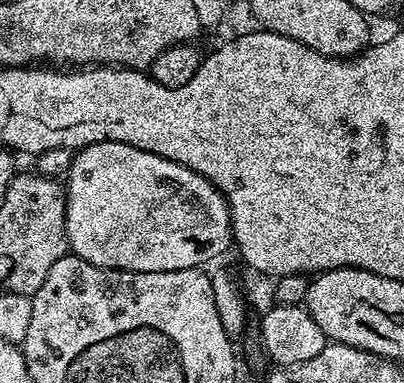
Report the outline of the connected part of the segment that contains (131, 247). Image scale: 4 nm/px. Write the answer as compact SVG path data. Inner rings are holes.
M95 142L75 151L64 186L64 227L69 251L103 270L195 270L233 245L228 202L216 186L188 166L117 142Z

